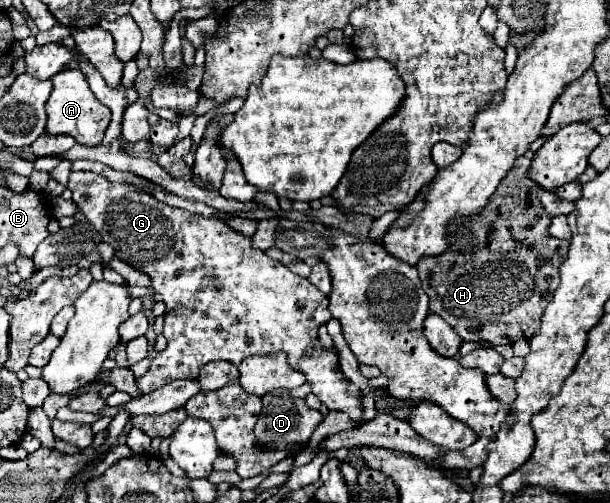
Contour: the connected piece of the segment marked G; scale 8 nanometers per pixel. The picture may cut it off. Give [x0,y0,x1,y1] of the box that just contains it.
[66,171,366,425]

